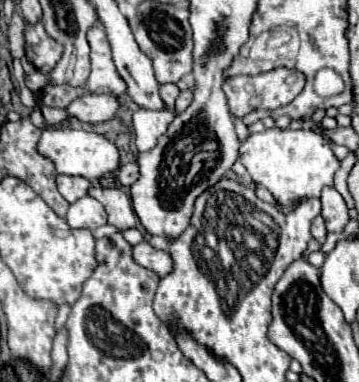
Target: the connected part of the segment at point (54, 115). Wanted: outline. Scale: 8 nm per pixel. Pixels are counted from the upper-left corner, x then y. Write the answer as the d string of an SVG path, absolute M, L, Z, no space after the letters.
M36 95L36 103L38 103L38 107L40 107L40 111L42 111L42 115L44 115L44 119L50 123L50 125L58 125L60 121L64 121L64 119L68 119L68 113L64 111L64 109L54 109L54 107L44 107L40 101L38 101L38 95Z

